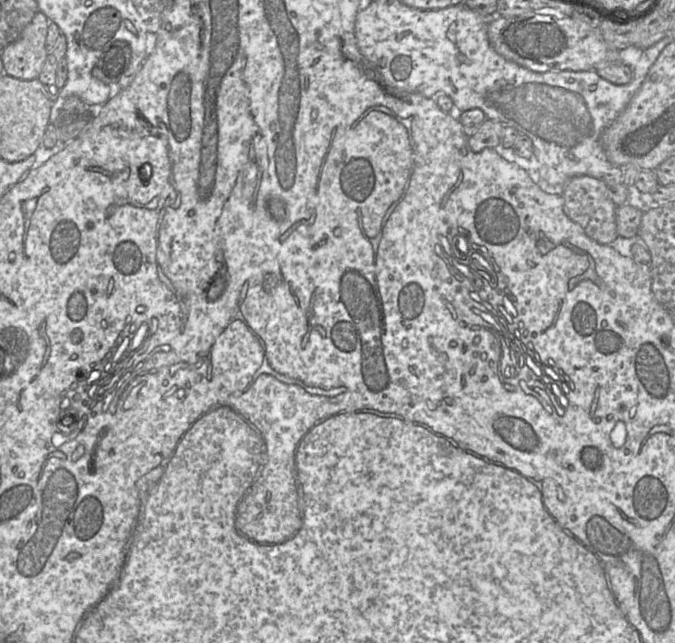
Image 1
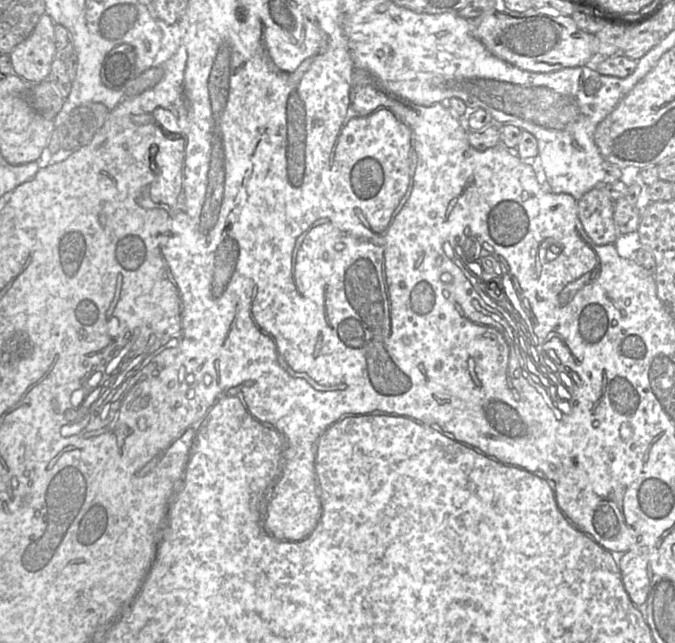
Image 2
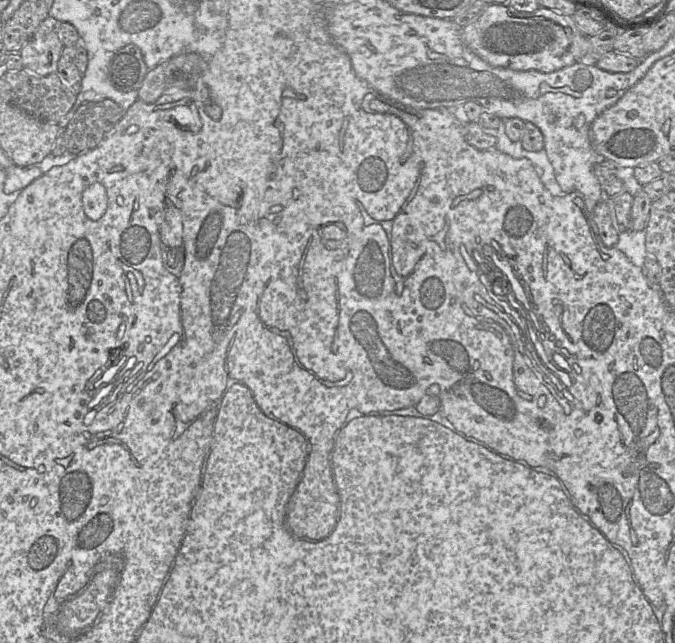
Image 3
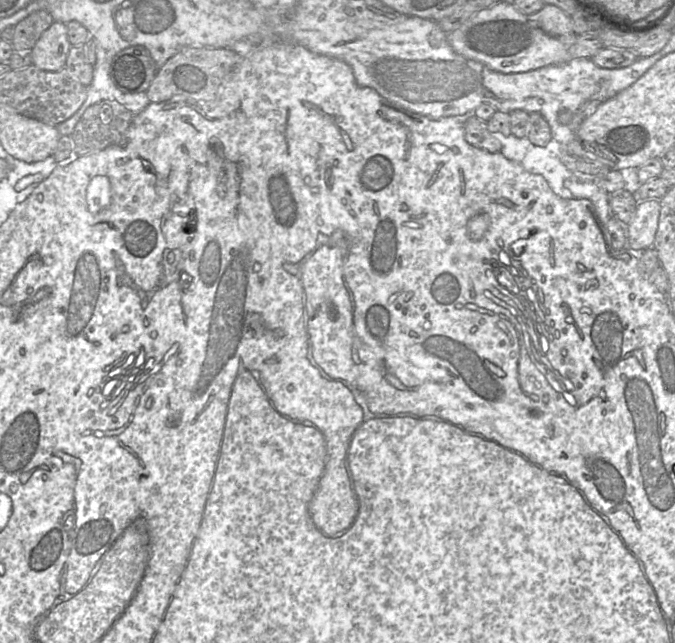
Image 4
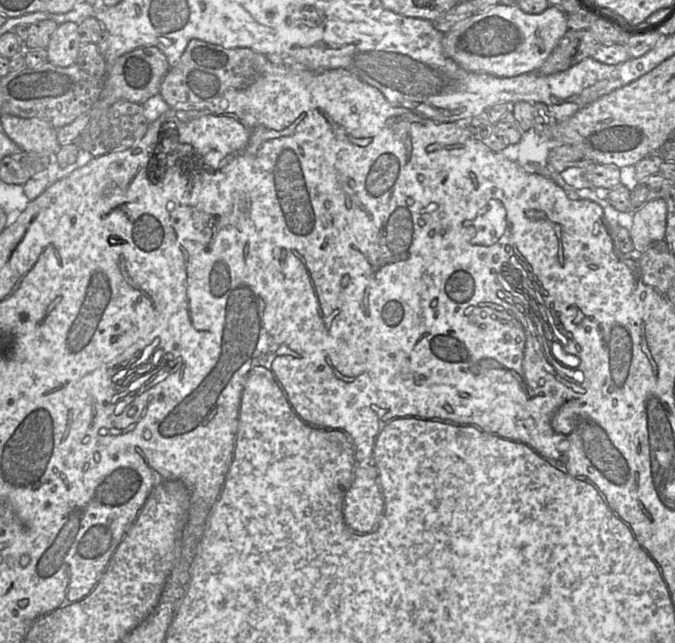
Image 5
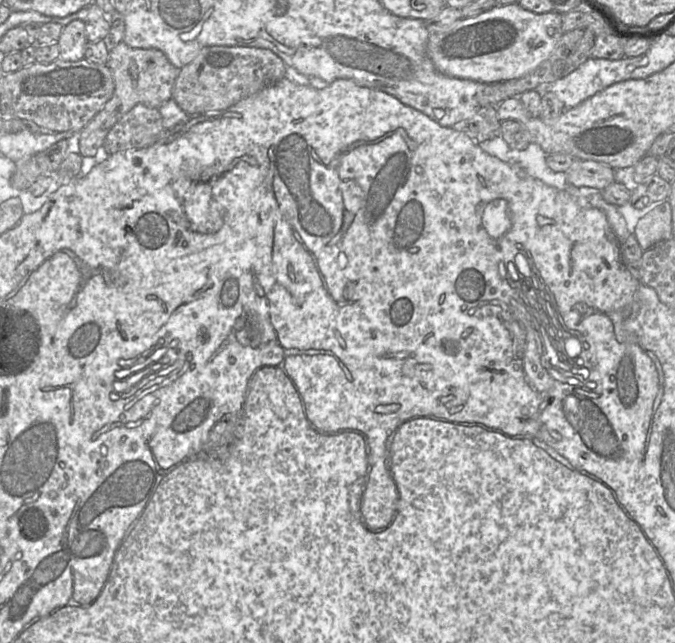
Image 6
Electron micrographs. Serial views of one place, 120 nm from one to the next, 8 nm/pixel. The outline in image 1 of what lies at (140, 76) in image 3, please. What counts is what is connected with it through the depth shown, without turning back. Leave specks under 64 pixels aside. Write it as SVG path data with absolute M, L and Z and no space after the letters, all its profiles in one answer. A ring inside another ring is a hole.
M113 41L102 52L93 69L94 77L110 86L117 85L130 65L131 48L126 41Z

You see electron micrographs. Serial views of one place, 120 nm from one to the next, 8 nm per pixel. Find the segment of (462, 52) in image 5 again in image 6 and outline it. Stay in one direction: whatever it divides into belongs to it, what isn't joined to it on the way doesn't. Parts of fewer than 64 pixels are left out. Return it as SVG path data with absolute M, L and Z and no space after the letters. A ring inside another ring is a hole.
M519 3L496 5L479 15L462 18L442 31L431 33L427 53L435 68L445 75L475 82L497 83L521 78L535 70L551 55L562 34L562 14L556 11L534 13Z

